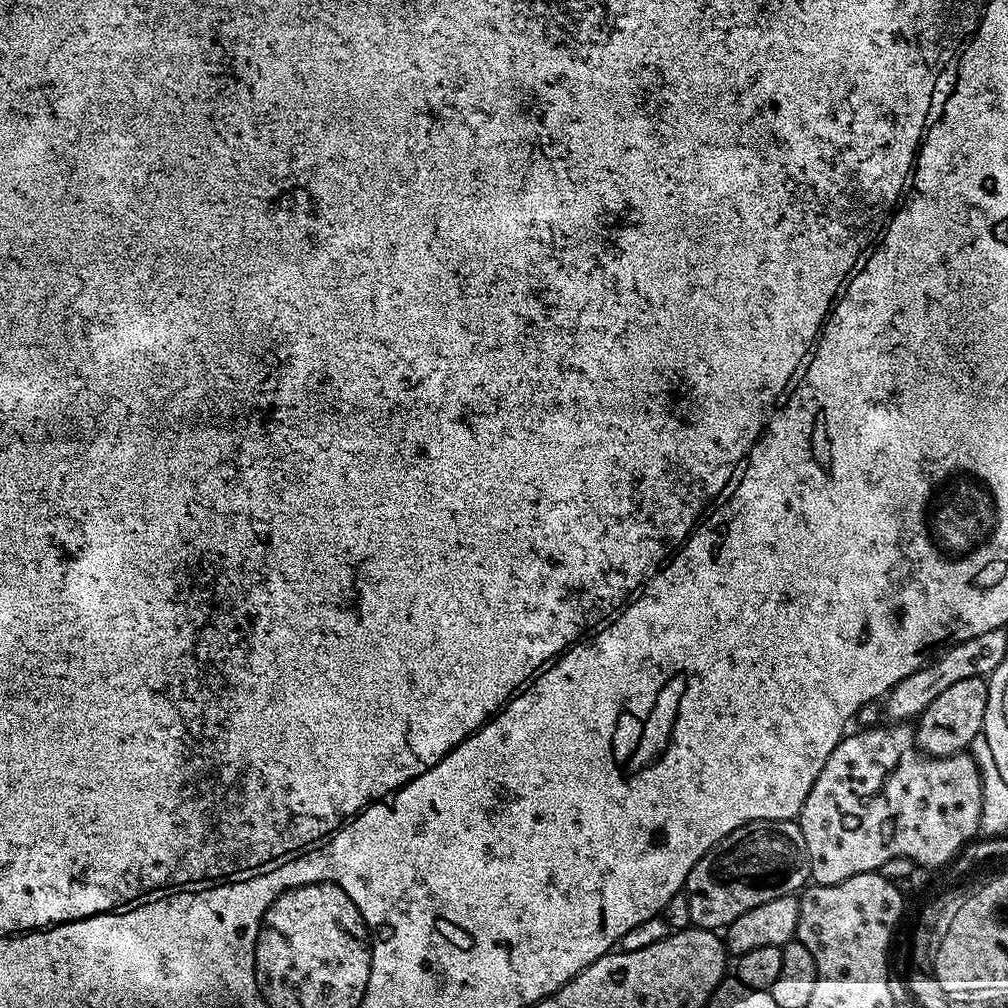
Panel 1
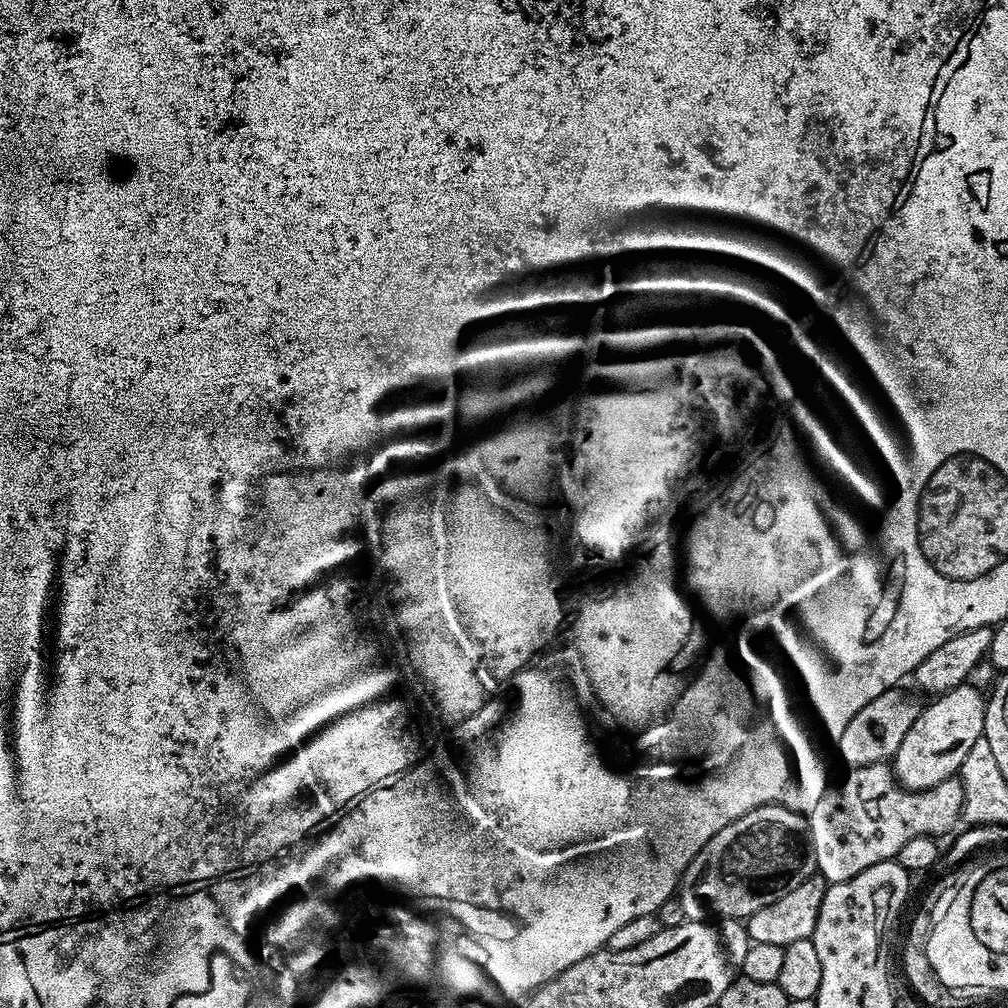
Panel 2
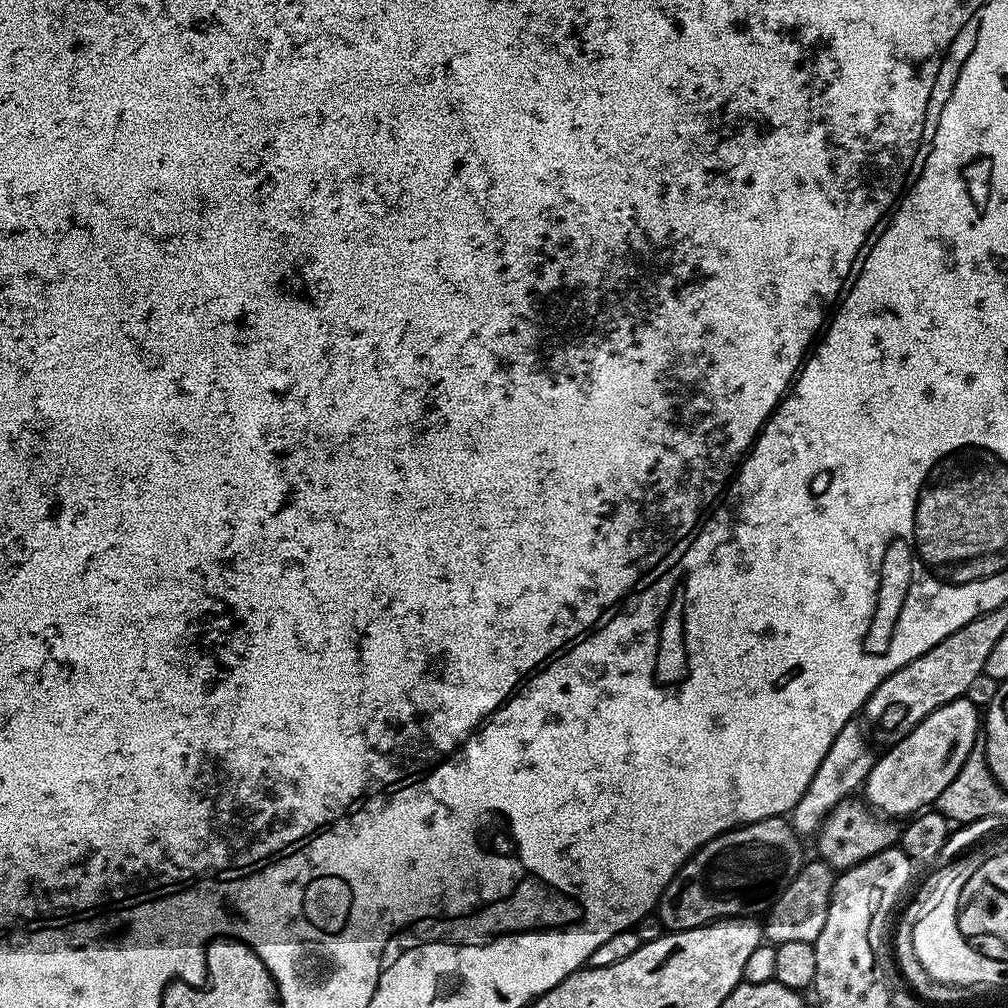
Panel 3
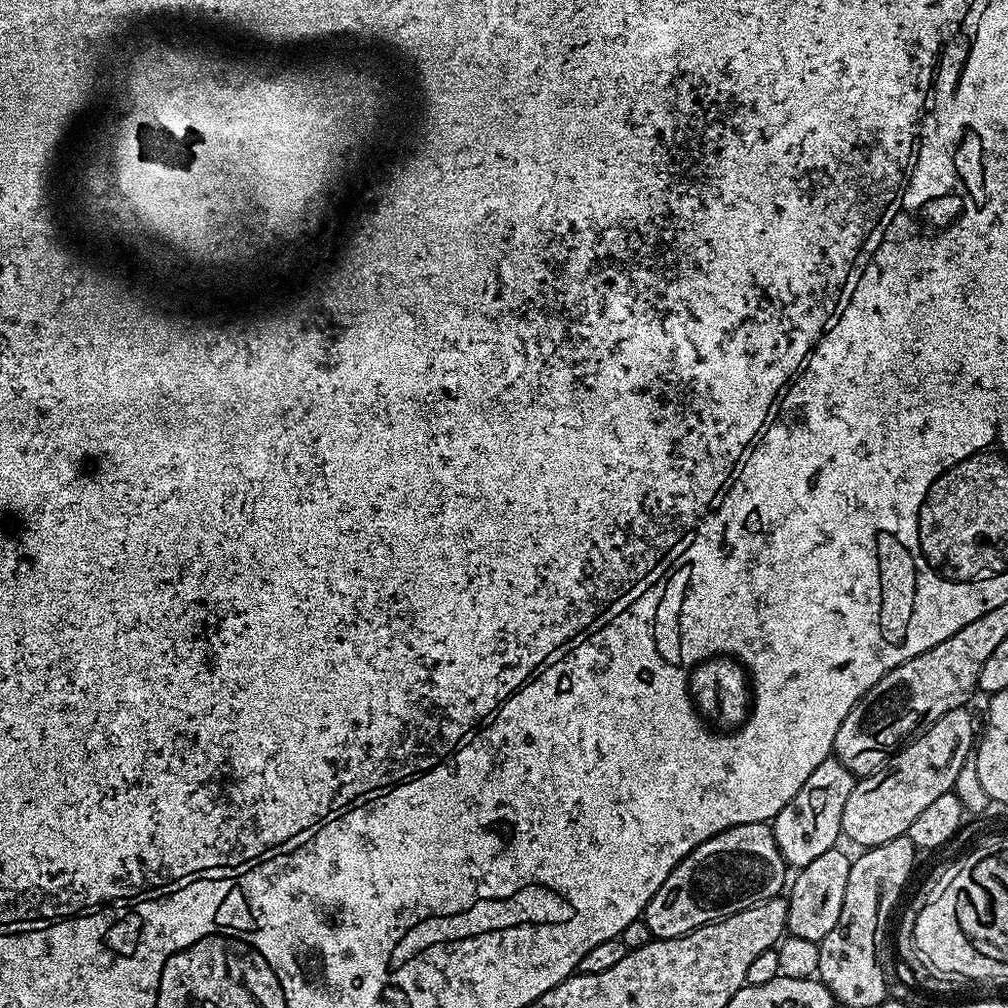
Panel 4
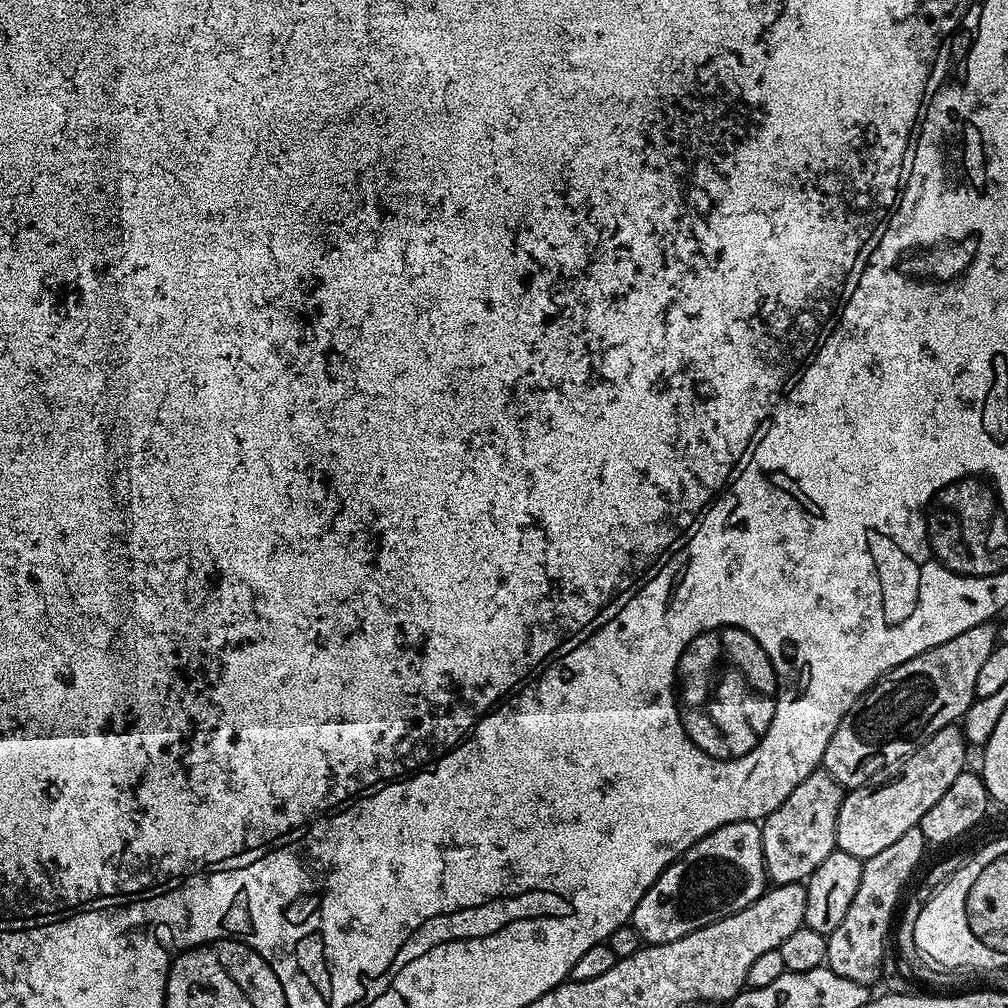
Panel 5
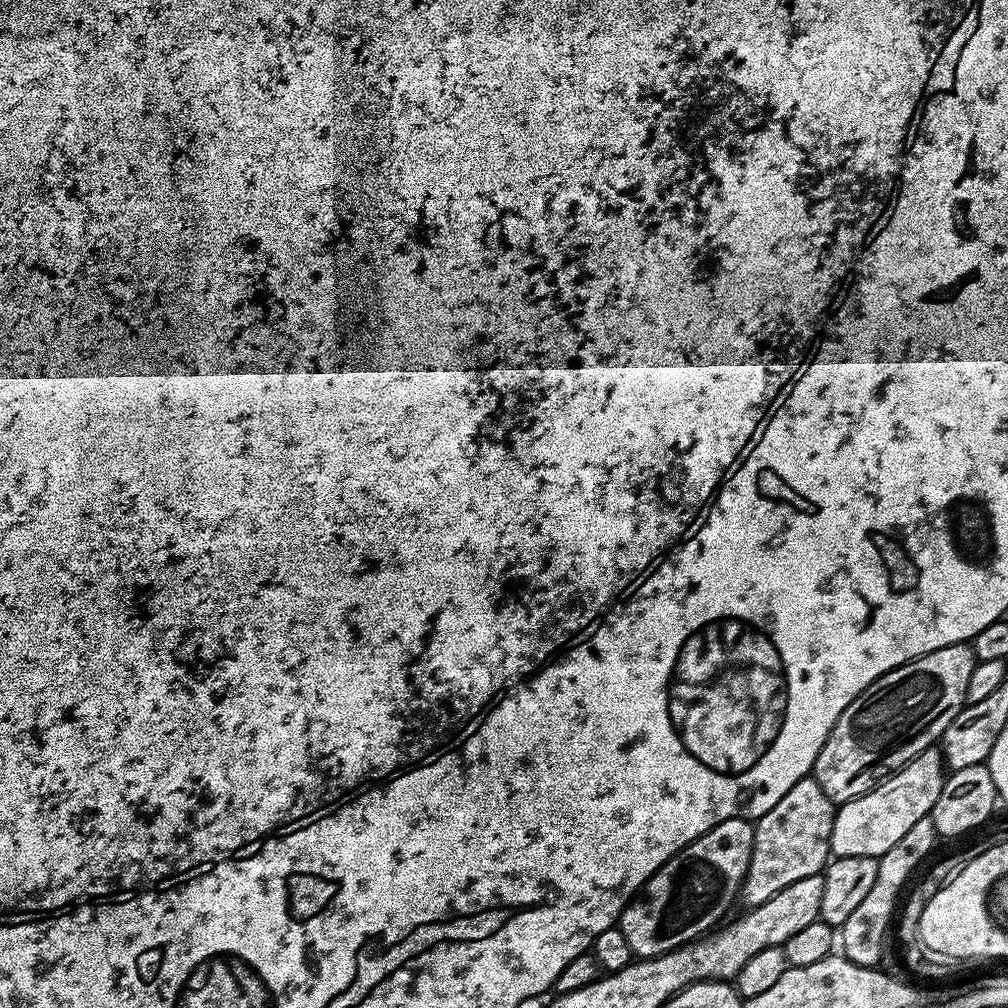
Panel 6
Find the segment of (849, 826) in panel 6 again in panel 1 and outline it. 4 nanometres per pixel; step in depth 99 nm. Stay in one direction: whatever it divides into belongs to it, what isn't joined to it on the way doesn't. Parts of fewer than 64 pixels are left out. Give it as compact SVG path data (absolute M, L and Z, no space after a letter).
M983 676L965 678L963 682L954 682L954 686L942 690L930 706L918 718L914 735L929 756L954 756L963 753L971 740L984 727L986 702L988 701L988 681Z

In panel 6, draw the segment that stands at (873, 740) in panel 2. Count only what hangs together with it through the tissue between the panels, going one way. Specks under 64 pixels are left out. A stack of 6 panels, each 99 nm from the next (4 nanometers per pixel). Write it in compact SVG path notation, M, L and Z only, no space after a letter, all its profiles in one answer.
M805 778L782 794L782 802L778 802L774 810L755 821L752 857L739 894L739 899L745 900L749 909L774 898L778 890L786 890L786 886L798 882L798 878L823 873L830 860L836 809L837 805L825 794L822 786L818 786L815 778Z

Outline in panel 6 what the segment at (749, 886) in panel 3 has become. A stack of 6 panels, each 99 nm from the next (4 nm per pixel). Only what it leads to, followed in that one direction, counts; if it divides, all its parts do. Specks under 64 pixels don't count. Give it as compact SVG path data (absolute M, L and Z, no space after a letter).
M742 816L730 818L699 836L693 844L680 849L644 883L643 888L624 907L618 921L622 934L626 934L626 942L630 942L633 957L647 958L673 952L675 948L681 948L684 944L690 944L693 940L711 933L725 919L723 916L727 914L728 907L734 902L737 903L740 888L744 885L755 833L753 821Z

